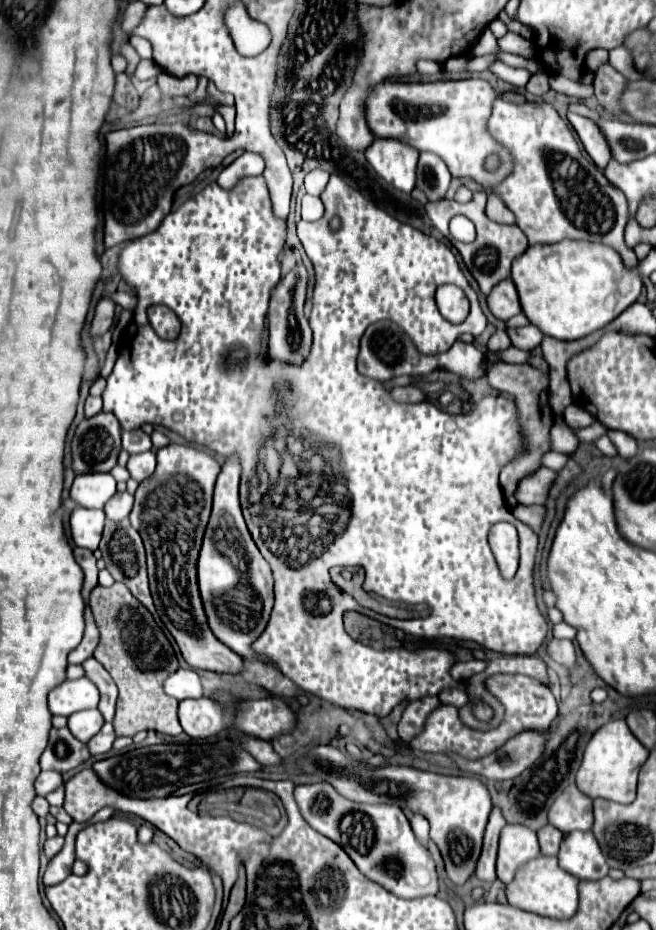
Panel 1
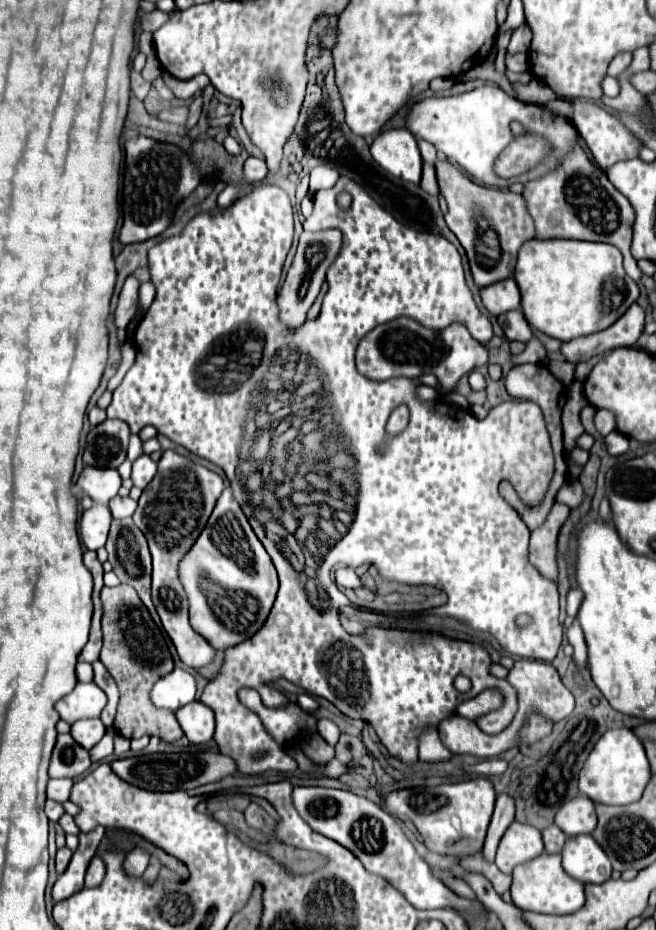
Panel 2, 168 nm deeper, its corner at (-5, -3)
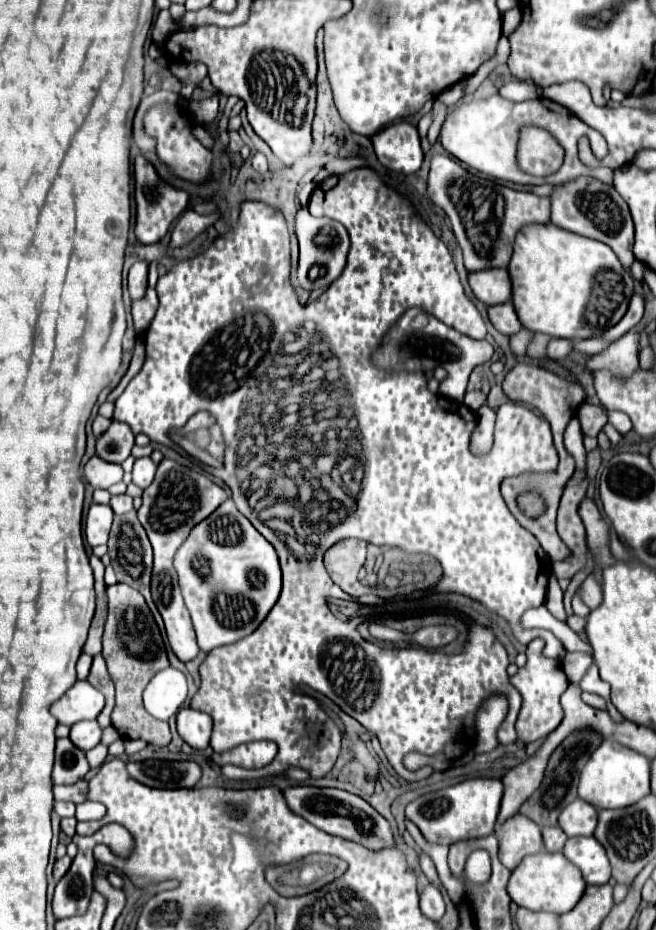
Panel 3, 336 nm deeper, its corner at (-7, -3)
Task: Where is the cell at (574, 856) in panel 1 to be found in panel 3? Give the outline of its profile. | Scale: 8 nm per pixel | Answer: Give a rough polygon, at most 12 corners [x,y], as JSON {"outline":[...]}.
{"outline":[[593,835],[567,837],[563,855],[587,885],[611,879],[607,853]]}

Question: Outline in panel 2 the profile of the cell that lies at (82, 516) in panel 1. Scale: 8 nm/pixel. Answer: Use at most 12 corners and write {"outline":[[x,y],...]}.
{"outline":[[109,507],[83,511],[79,535],[83,545],[97,551],[107,541]]}

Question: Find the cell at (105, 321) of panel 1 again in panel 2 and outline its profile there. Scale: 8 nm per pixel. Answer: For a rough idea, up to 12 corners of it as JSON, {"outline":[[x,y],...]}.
{"outline":[[127,277],[115,309],[117,329],[125,329],[137,309],[139,281]]}

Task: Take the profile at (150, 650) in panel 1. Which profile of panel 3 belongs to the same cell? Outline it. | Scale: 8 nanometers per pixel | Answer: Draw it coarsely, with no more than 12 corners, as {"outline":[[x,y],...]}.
{"outline":[[107,587],[103,657],[127,755],[171,741],[141,693],[169,667],[143,595]]}

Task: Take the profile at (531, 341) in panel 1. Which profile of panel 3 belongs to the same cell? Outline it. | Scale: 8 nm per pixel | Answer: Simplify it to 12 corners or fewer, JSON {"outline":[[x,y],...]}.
{"outline":[[511,301],[491,305],[487,315],[503,335],[521,331]]}

